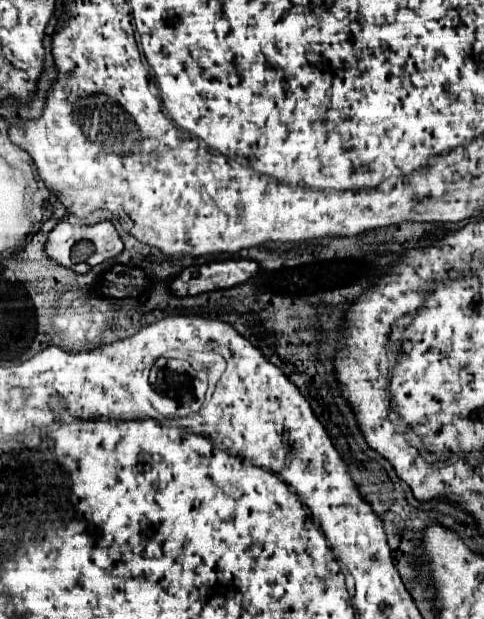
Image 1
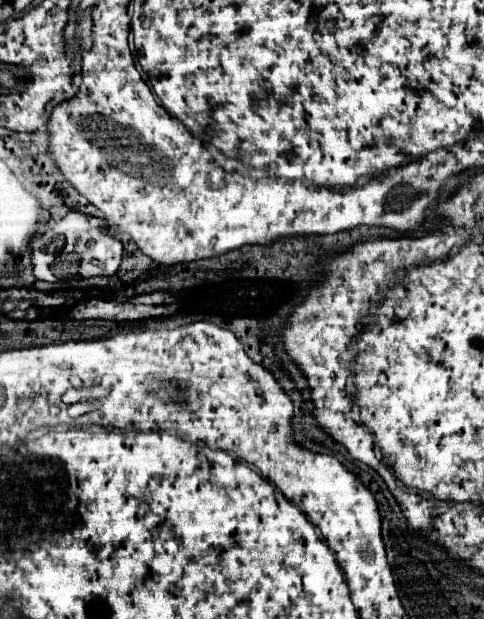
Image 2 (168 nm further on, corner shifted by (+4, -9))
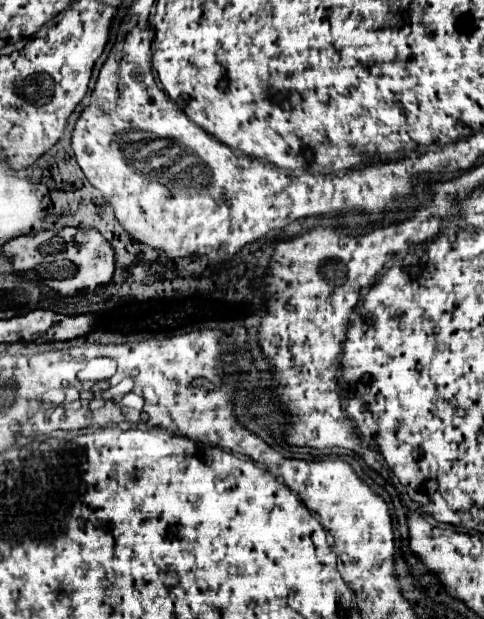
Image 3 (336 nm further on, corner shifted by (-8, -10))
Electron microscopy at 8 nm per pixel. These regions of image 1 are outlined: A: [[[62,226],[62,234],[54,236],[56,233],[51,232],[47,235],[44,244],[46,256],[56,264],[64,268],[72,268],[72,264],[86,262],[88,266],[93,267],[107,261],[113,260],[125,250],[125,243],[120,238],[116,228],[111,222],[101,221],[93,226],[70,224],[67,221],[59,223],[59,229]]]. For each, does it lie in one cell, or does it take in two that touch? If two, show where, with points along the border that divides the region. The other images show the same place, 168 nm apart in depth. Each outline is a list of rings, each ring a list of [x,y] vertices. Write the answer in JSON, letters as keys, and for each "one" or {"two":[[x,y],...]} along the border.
{"A":"one"}

